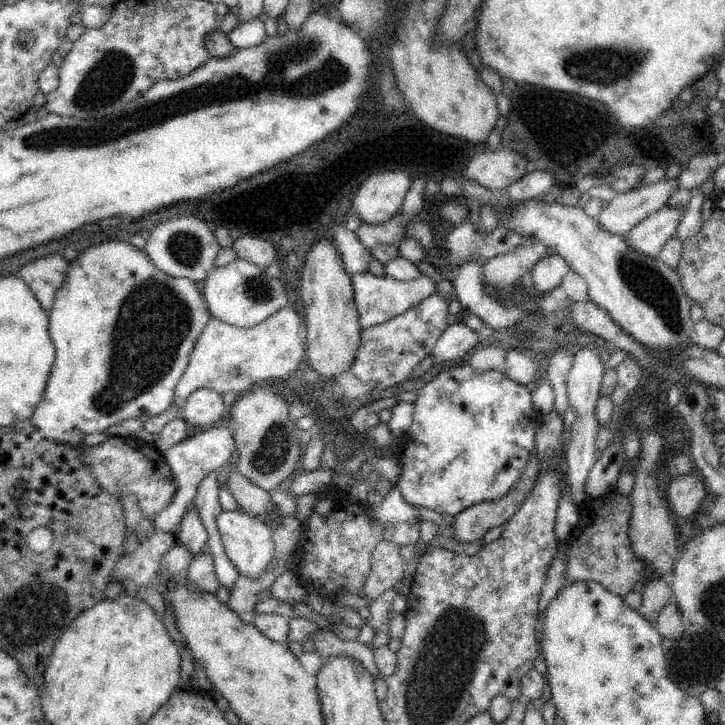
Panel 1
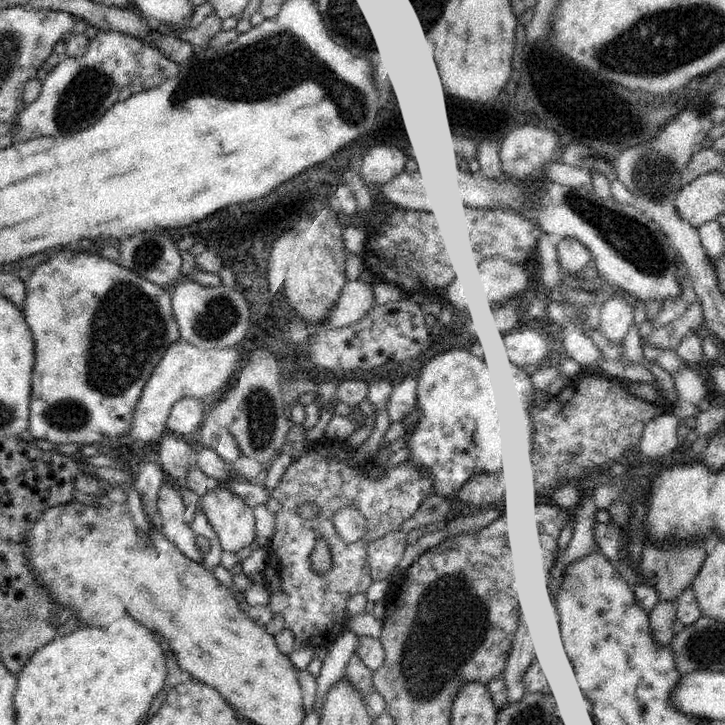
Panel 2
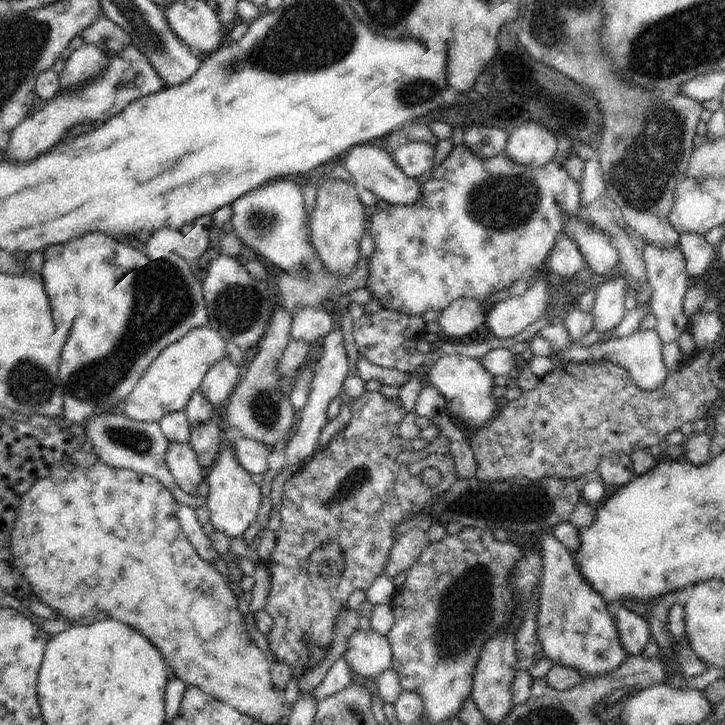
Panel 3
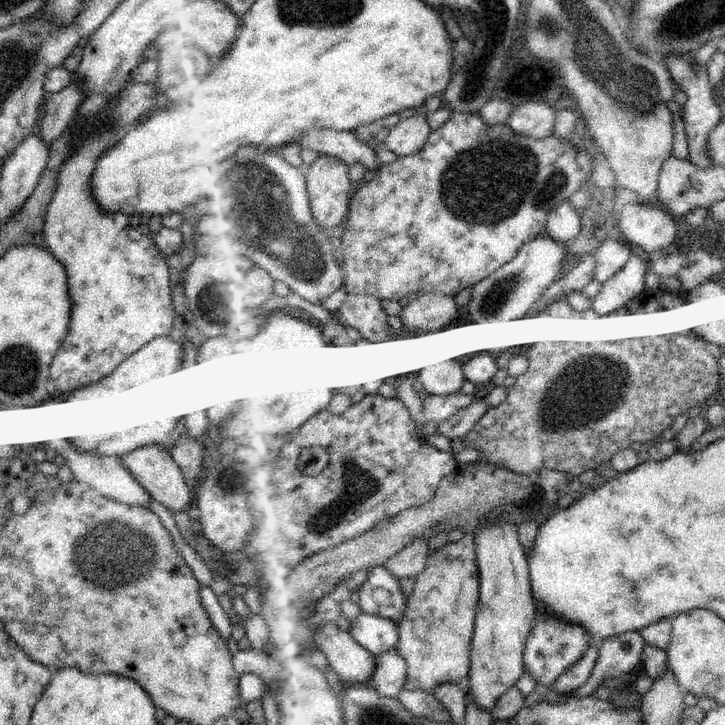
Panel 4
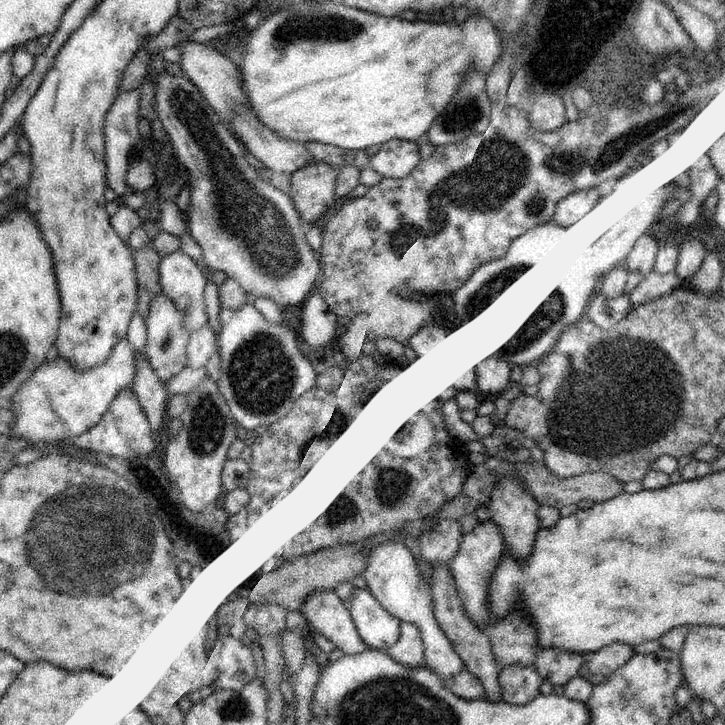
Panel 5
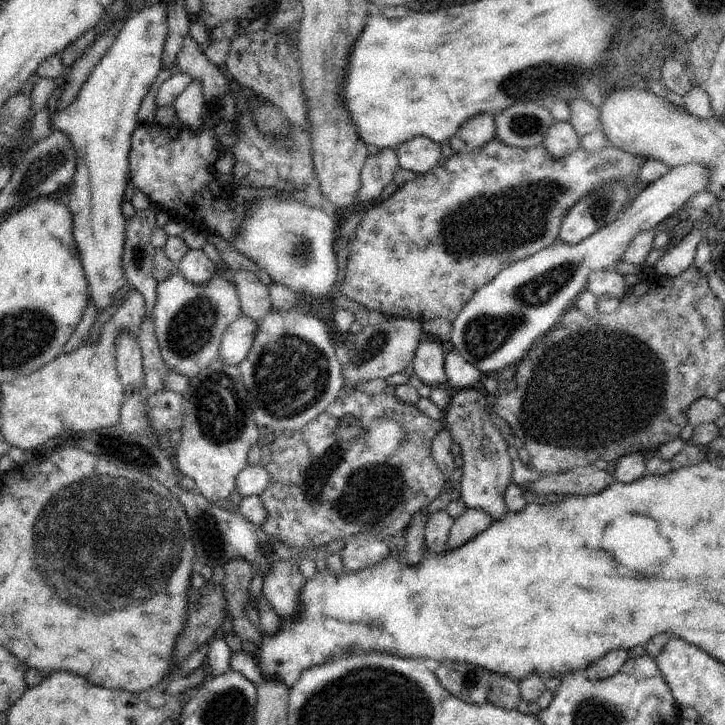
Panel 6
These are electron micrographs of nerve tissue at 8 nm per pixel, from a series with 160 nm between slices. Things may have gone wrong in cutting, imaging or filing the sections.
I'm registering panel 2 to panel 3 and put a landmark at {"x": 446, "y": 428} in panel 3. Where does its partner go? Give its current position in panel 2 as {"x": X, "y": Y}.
{"x": 435, "y": 425}

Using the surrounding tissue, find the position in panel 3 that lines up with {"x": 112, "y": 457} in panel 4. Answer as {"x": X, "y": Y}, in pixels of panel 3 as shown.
{"x": 116, "y": 424}

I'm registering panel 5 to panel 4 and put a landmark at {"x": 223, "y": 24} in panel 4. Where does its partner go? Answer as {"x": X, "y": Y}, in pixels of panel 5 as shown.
{"x": 207, "y": 45}

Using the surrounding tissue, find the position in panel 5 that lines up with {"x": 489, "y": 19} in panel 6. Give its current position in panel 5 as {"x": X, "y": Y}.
{"x": 472, "y": 23}

